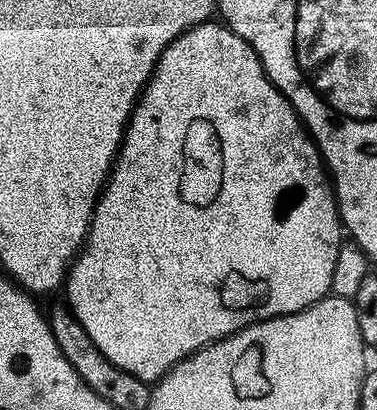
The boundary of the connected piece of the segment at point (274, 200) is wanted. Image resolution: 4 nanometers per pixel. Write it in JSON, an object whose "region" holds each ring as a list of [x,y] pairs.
{"region":[[[223,23],[199,24],[166,46],[160,61],[156,63],[156,69],[152,71],[152,77],[140,93],[132,117],[128,120],[124,140],[120,143],[120,153],[108,173],[108,183],[96,201],[84,247],[76,253],[66,273],[66,304],[82,330],[90,334],[90,342],[94,342],[94,346],[98,346],[98,350],[106,354],[114,366],[118,366],[118,370],[124,370],[126,374],[145,382],[155,382],[178,362],[206,345],[213,344],[215,340],[233,336],[238,330],[256,324],[259,320],[301,312],[329,295],[333,291],[332,279],[336,276],[336,263],[340,260],[340,236],[340,211],[336,208],[330,177],[315,142],[296,117],[296,111],[270,82],[262,70],[258,54],[254,54],[245,40],[238,38],[238,34],[234,34]]]}

